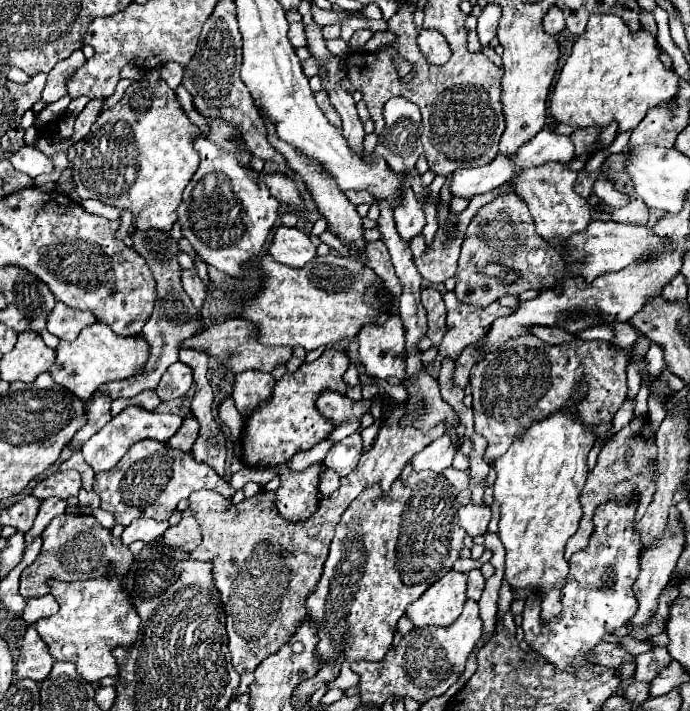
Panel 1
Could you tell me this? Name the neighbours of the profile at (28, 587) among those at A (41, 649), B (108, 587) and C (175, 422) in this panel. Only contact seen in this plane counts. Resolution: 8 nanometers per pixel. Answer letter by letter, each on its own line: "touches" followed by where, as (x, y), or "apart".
A: apart
B: touches (100, 576)
C: apart

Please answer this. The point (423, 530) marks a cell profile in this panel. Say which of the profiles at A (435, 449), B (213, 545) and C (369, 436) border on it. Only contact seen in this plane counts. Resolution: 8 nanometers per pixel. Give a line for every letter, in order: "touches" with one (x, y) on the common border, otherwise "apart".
A: touches (420, 471)
B: touches (335, 529)
C: apart

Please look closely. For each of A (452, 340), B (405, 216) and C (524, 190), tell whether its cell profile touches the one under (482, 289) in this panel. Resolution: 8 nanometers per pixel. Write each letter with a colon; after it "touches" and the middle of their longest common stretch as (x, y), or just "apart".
A: touches (472, 304)
B: apart
C: touches (534, 224)

